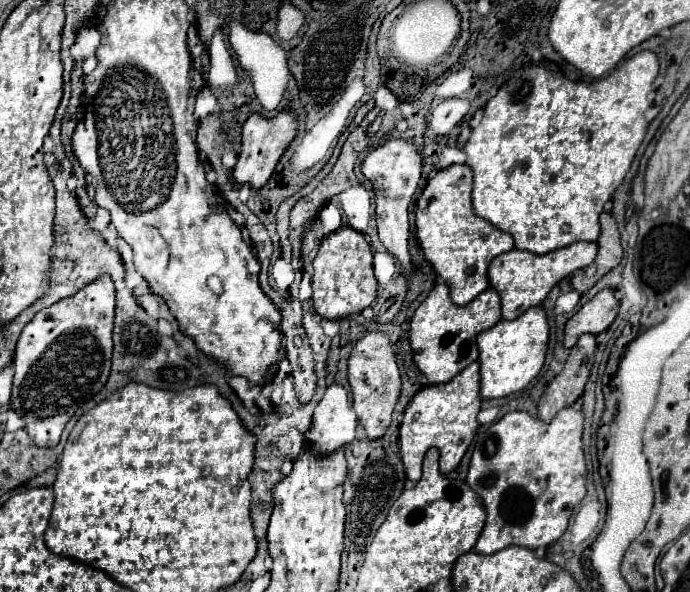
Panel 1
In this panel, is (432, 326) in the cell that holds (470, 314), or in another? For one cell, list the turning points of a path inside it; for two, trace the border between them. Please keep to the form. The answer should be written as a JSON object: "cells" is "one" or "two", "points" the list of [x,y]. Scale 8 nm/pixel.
{"cells":"one","points":[[451,325]]}

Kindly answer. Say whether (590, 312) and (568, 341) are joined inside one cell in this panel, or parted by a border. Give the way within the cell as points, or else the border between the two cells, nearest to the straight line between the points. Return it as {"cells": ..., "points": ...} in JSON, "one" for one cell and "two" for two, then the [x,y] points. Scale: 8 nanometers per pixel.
{"cells":"one","points":[[580,326]]}

